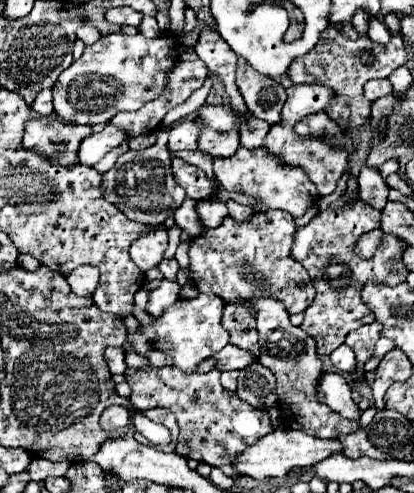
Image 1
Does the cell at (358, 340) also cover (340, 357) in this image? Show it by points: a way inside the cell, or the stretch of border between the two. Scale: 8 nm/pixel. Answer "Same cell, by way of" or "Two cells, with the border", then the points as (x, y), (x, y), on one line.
Two cells, with the border (345, 342), (350, 348), (352, 348), (352, 350), (354, 350), (354, 354), (356, 354), (358, 368)

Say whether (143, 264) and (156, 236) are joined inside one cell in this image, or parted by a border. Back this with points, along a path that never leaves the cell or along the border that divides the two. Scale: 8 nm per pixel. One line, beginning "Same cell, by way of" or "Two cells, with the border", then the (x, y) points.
Same cell, by way of (153, 252)

